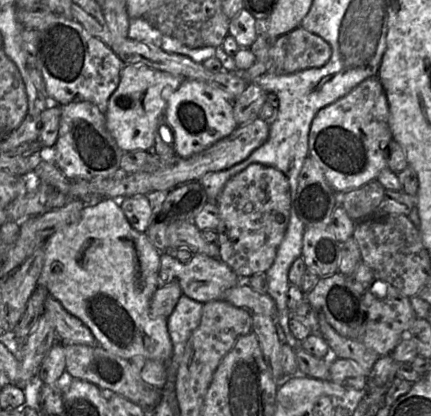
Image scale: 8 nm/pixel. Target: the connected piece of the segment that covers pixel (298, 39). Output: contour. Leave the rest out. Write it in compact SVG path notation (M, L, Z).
M301 27L280 35L269 52L266 73L288 75L325 65L331 56L330 45L320 36Z

